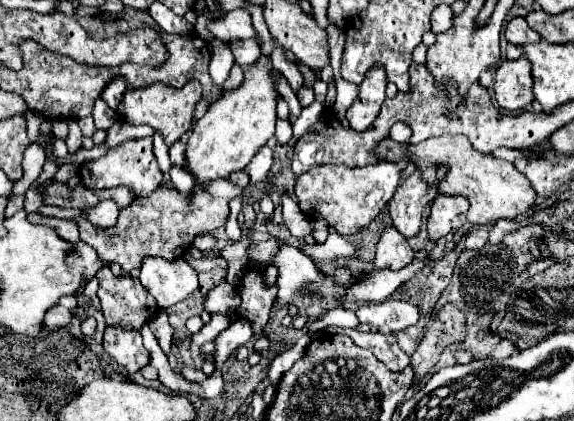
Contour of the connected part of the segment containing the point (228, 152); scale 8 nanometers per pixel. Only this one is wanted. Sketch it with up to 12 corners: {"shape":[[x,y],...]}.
{"shape":[[270,56],[244,68],[194,124],[200,184],[242,170],[274,136]]}

